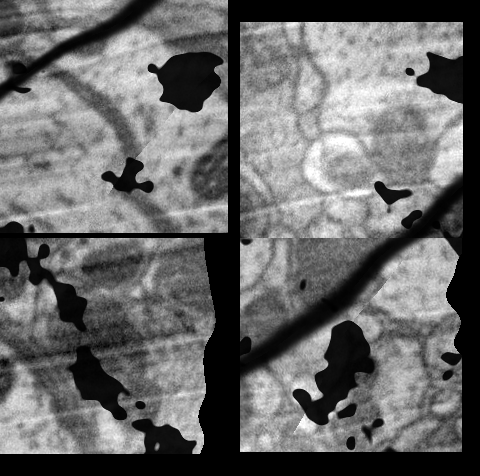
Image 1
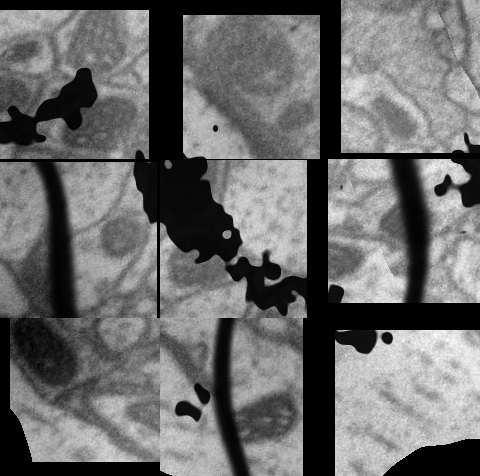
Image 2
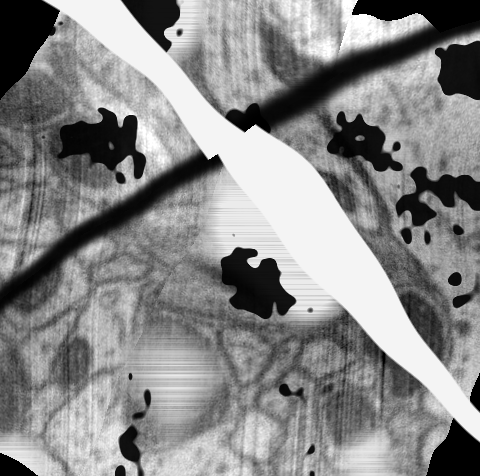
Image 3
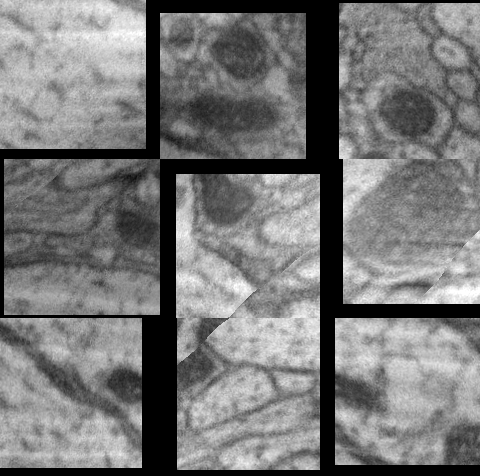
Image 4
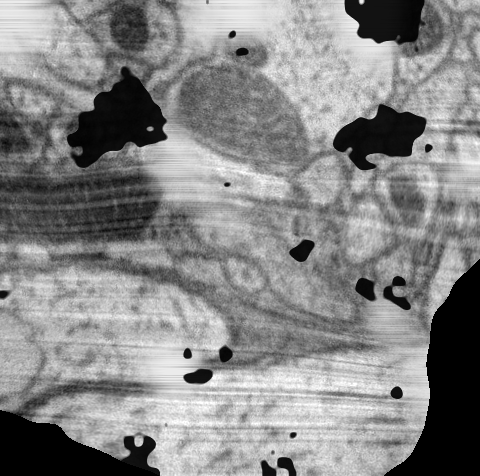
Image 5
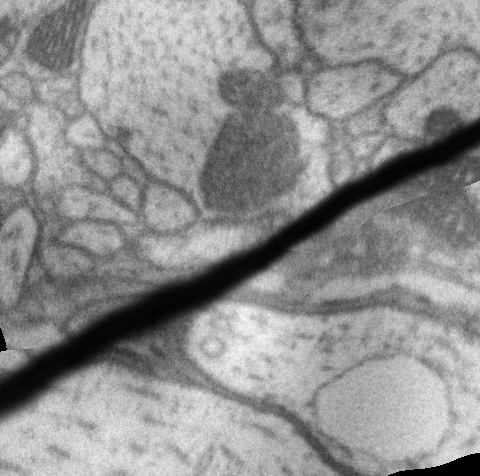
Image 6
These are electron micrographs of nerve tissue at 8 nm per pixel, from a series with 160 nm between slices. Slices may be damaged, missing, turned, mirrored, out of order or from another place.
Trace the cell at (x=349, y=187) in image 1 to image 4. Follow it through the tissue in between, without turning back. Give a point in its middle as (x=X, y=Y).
(x=446, y=53)

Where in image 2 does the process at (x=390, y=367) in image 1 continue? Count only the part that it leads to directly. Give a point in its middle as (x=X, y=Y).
(x=113, y=25)

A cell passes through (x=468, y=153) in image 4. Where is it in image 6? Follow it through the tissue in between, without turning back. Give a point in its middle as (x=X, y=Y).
(x=97, y=239)

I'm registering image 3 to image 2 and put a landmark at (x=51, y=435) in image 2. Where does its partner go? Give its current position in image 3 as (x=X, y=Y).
(x=442, y=258)

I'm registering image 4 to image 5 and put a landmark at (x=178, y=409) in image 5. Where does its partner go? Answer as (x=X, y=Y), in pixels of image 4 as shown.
(x=29, y=408)

